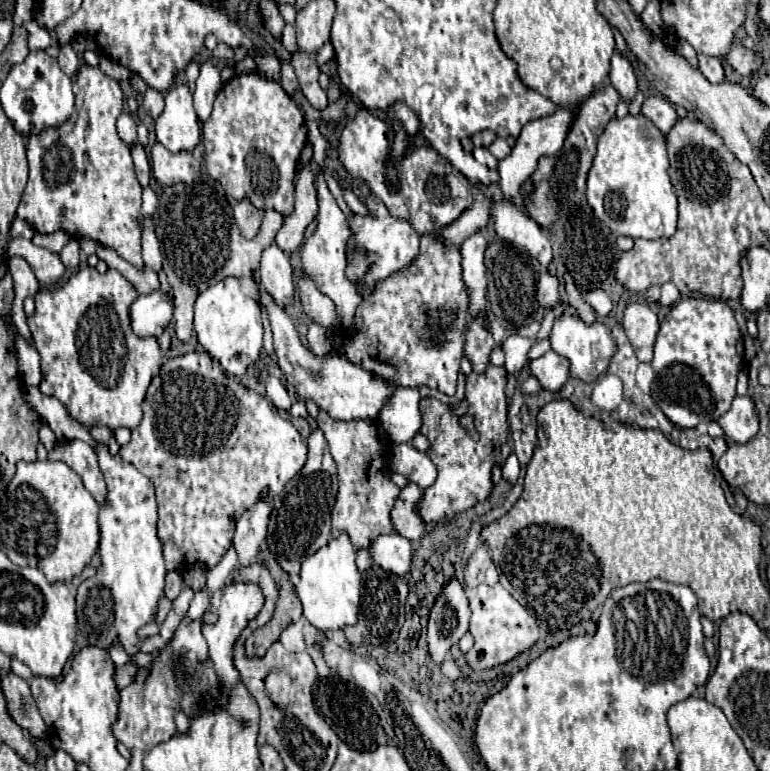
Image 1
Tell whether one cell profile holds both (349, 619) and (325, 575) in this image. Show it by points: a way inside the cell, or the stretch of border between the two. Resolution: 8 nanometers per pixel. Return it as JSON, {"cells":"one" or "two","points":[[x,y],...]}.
{"cells":"one","points":[[337,597]]}

